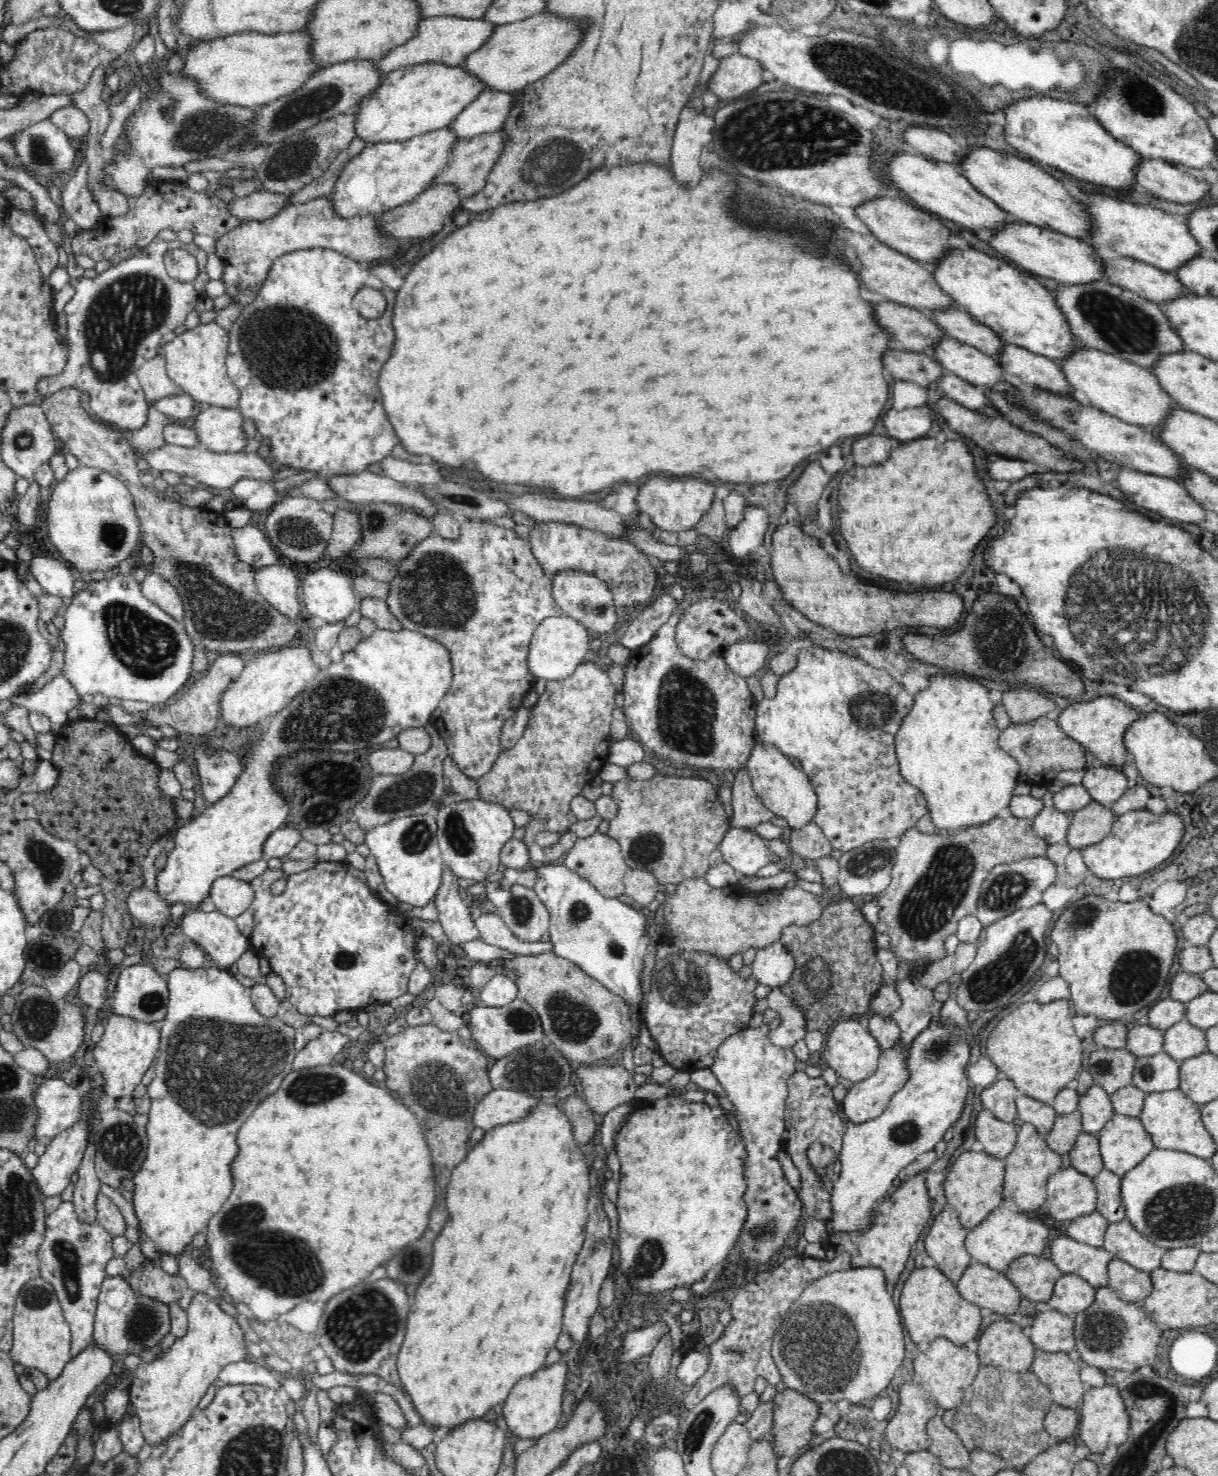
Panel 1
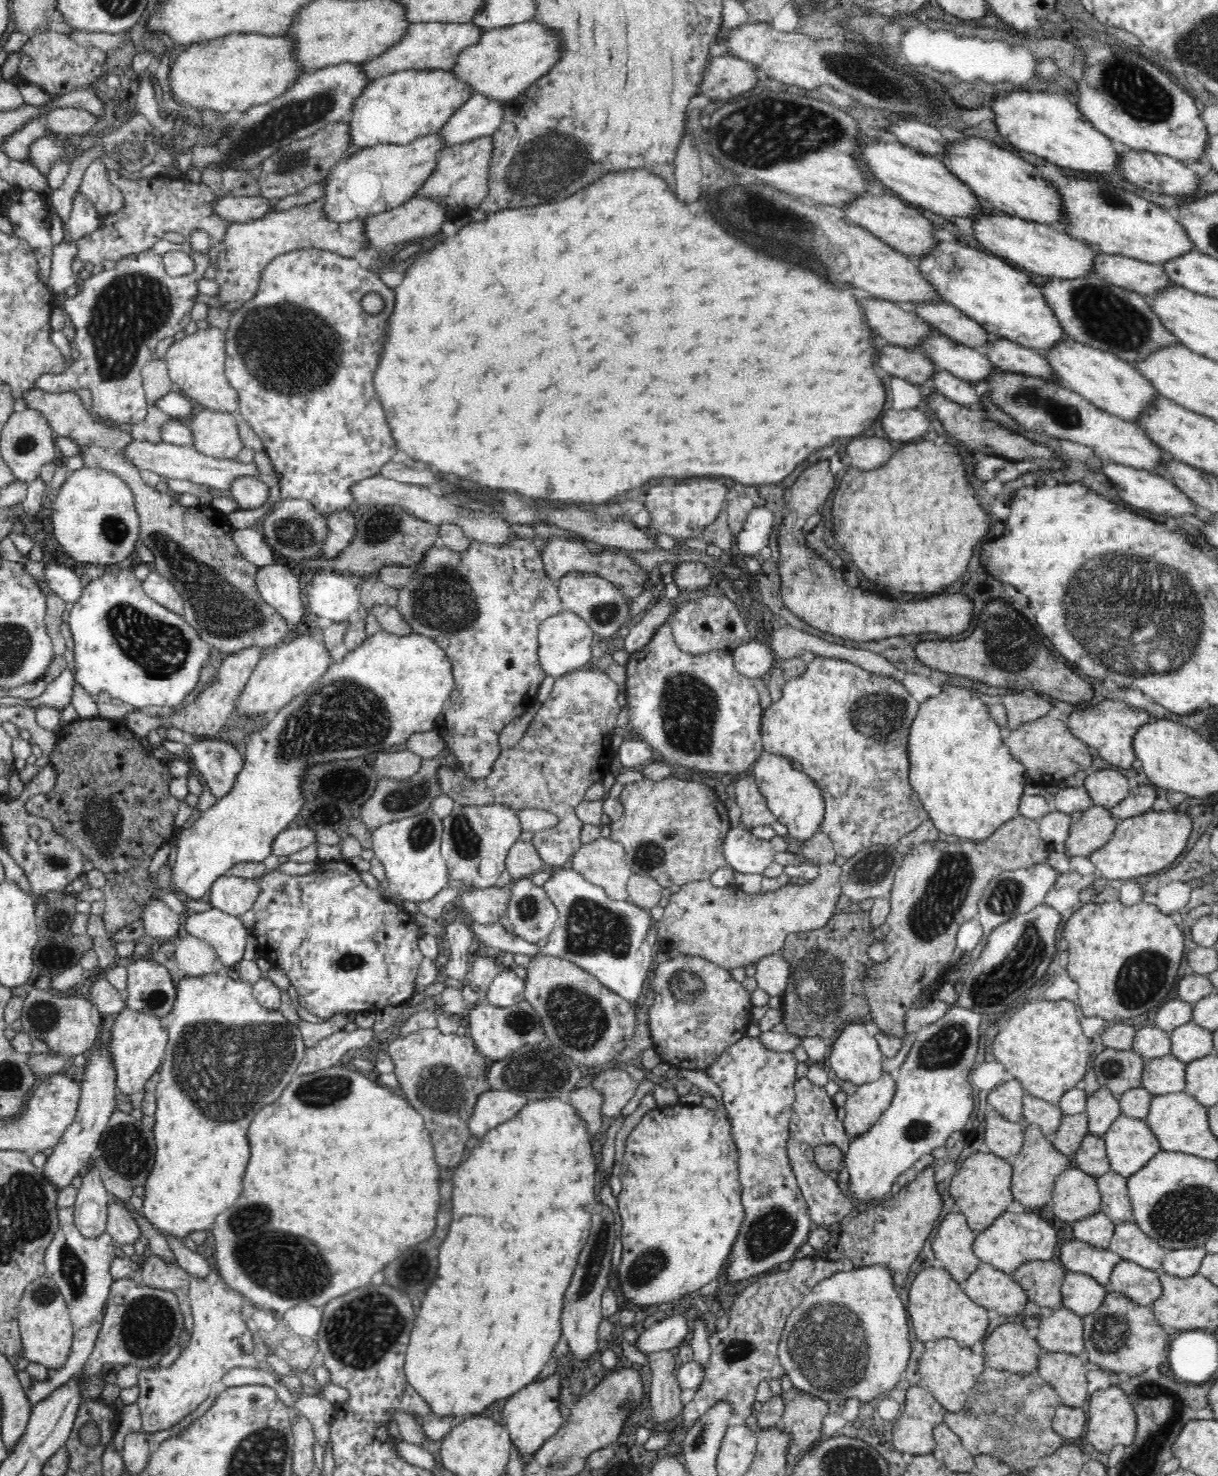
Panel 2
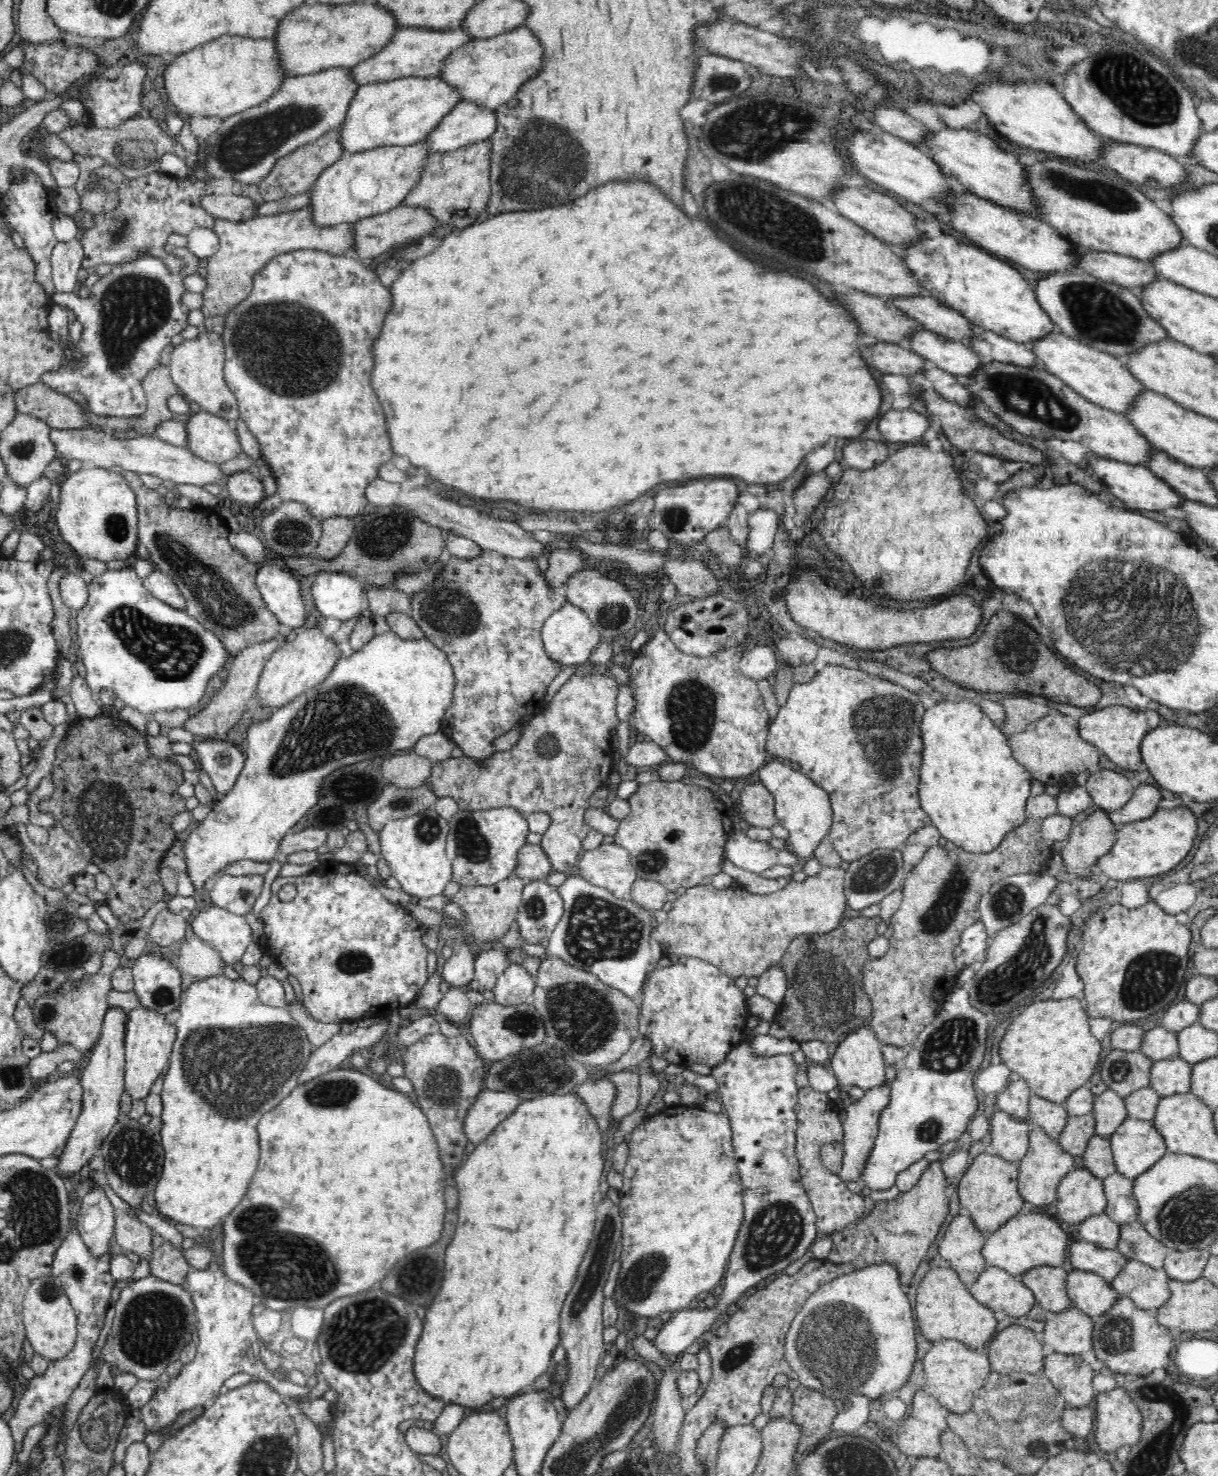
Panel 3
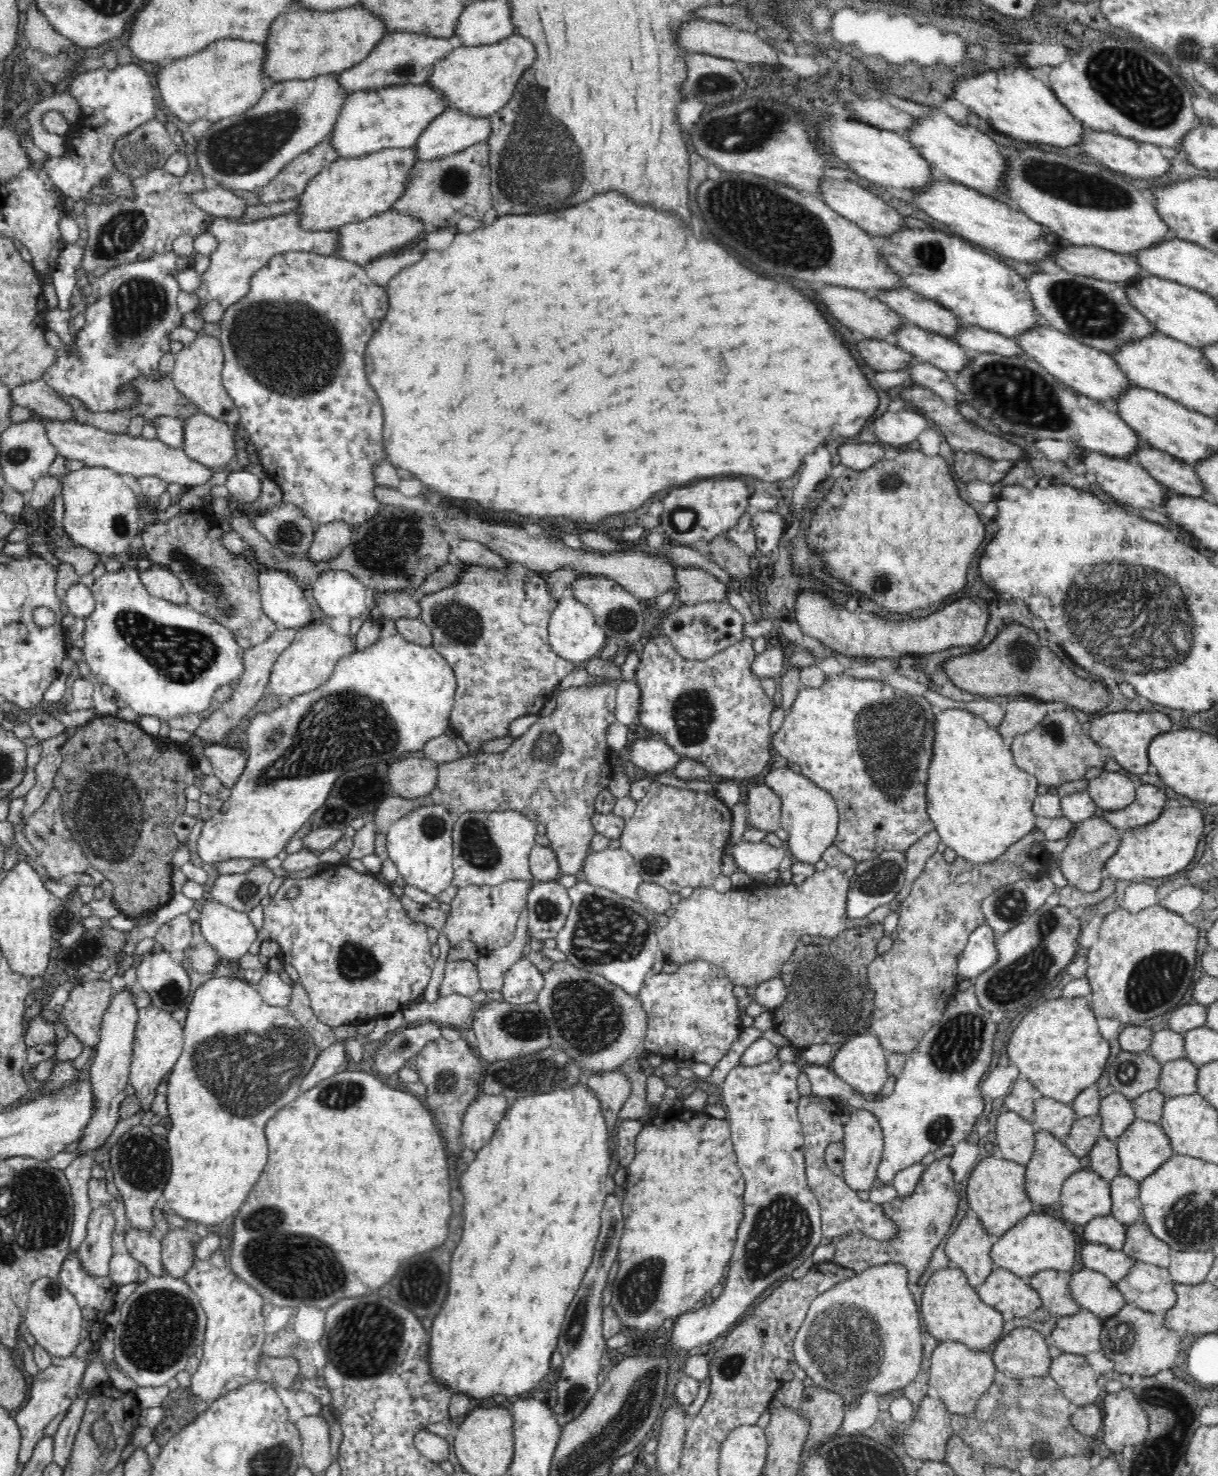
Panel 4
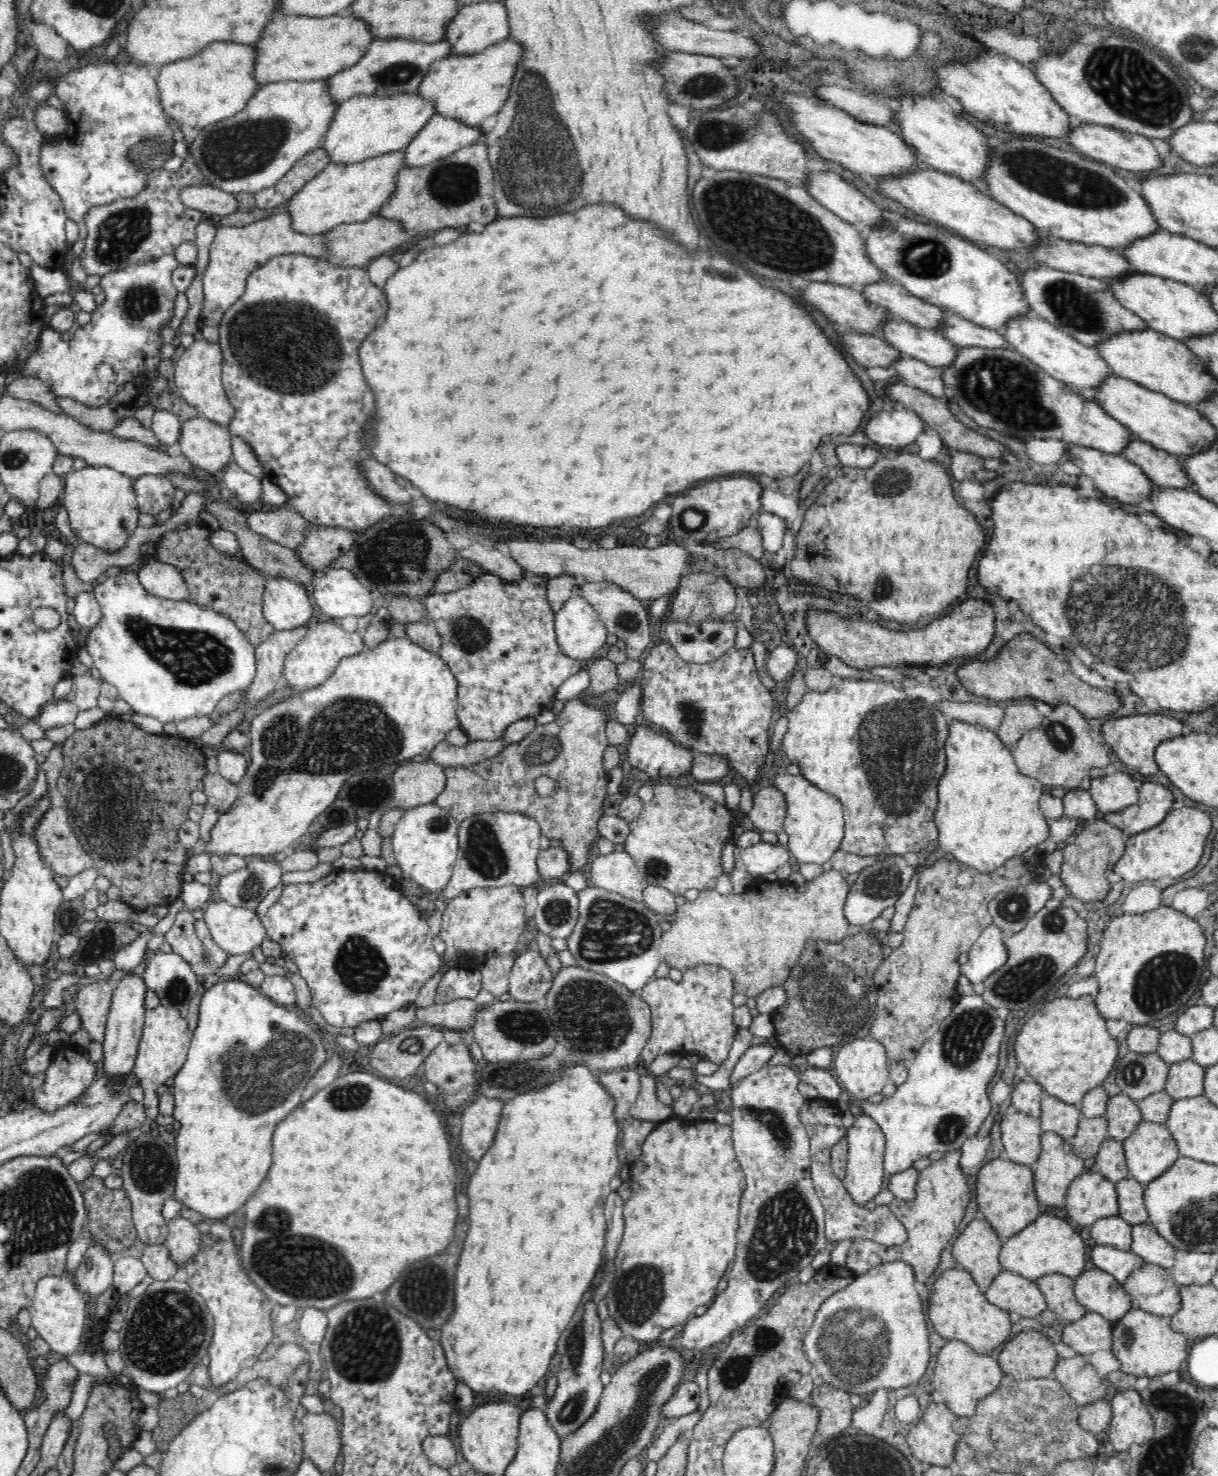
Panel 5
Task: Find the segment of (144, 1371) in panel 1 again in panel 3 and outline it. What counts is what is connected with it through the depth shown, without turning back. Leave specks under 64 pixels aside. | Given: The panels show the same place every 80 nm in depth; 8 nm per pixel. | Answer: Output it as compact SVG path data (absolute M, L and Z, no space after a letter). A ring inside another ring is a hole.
M211 1262L206 1270L192 1270L186 1280L186 1289L192 1295L194 1301L194 1312L198 1319L198 1352L192 1364L186 1364L180 1372L178 1378L172 1378L168 1386L162 1386L162 1390L156 1394L156 1398L152 1402L148 1402L144 1408L140 1409L141 1419L145 1424L147 1432L156 1432L162 1426L171 1424L178 1414L185 1410L192 1410L196 1406L206 1405L209 1401L214 1401L214 1398L224 1390L224 1382L234 1376L234 1374L251 1374L252 1381L264 1381L268 1383L277 1393L280 1398L305 1398L310 1392L309 1386L301 1386L289 1381L287 1378L278 1379L264 1367L260 1359L258 1343L258 1333L254 1329L252 1308L257 1301L254 1295L246 1287L239 1286L238 1283L230 1282L224 1275L223 1270L218 1268L218 1262Z

